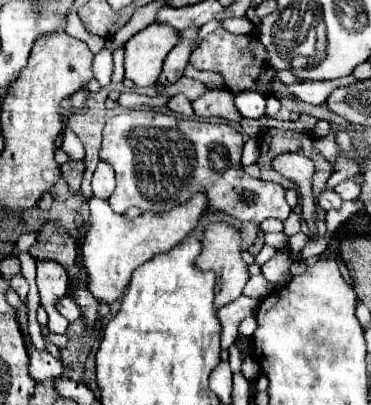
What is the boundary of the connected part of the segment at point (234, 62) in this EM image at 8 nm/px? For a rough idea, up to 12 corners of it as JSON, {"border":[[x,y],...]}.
{"border":[[210,33],[190,57],[216,71],[234,95],[254,89],[264,83],[266,49],[256,35]]}

